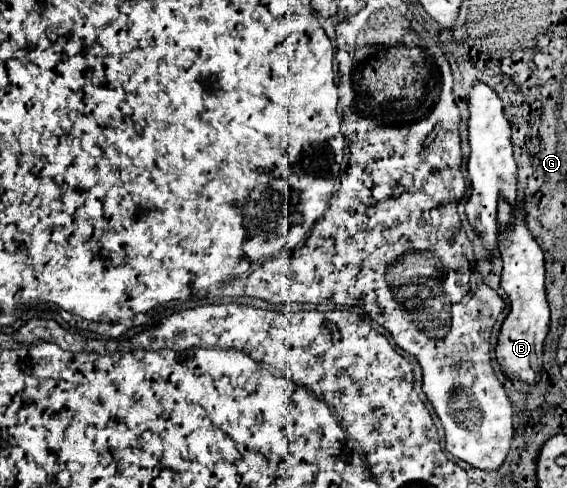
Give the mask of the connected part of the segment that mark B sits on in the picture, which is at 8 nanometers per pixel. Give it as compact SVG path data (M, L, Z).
M516 200L516 206L500 202L498 218L500 218L498 250L504 260L502 290L510 300L510 314L502 326L496 358L508 376L520 378L524 382L536 382L542 374L542 346L550 322L550 310L544 294L544 254L526 226L526 210L522 200Z

